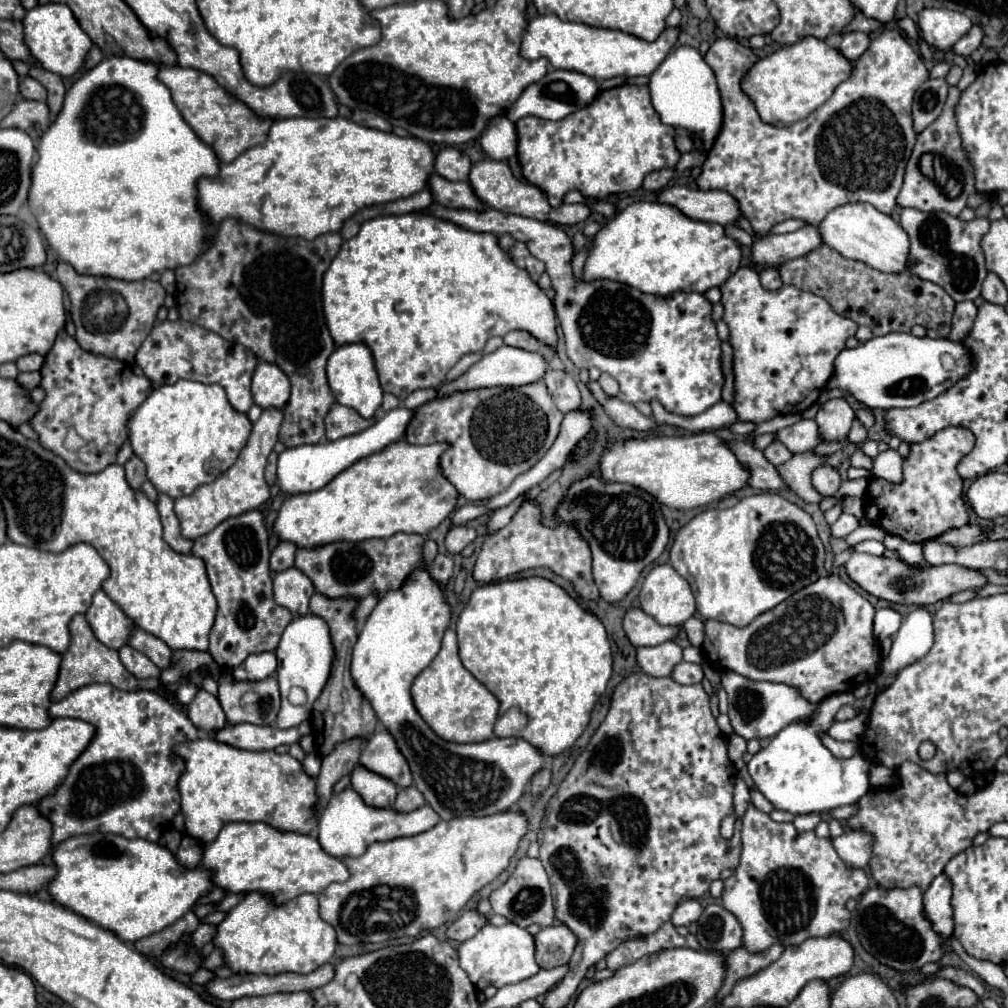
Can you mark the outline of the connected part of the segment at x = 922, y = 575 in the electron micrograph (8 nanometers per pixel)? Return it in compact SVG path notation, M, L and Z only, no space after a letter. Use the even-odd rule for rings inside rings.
M853 552L853 556L845 564L845 568L847 568L849 578L853 582L857 582L863 590L867 590L871 596L887 600L887 602L919 606L919 608L925 608L939 600L945 600L951 594L961 592L961 590L981 590L987 586L987 576L981 570L973 570L973 568L965 568L965 566L957 566L957 564L911 568L909 564L905 564L899 558L885 558L885 556Z

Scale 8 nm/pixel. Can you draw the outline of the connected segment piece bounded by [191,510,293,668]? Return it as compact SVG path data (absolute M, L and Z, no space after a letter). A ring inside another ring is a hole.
M259 510L221 522L211 534L193 542L193 556L203 558L213 594L217 598L217 618L209 636L209 654L221 668L239 668L251 652L275 650L291 612L271 598L269 576L269 534Z

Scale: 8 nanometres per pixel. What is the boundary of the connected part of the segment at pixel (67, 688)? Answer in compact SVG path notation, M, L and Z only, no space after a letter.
M77 614L71 624L69 624L69 630L71 630L71 646L69 650L63 654L63 660L61 660L61 670L59 670L59 680L55 684L55 690L51 694L51 700L53 702L59 702L63 700L67 694L71 694L73 690L81 688L81 686L87 686L87 684L95 684L95 682L107 682L107 684L113 684L117 686L119 690L157 690L159 688L159 680L157 678L147 678L147 680L139 680L135 678L125 666L123 662L119 660L119 652L101 644L87 618L83 614Z

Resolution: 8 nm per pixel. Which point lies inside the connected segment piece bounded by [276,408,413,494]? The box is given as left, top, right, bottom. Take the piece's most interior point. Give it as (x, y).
(301, 469)

